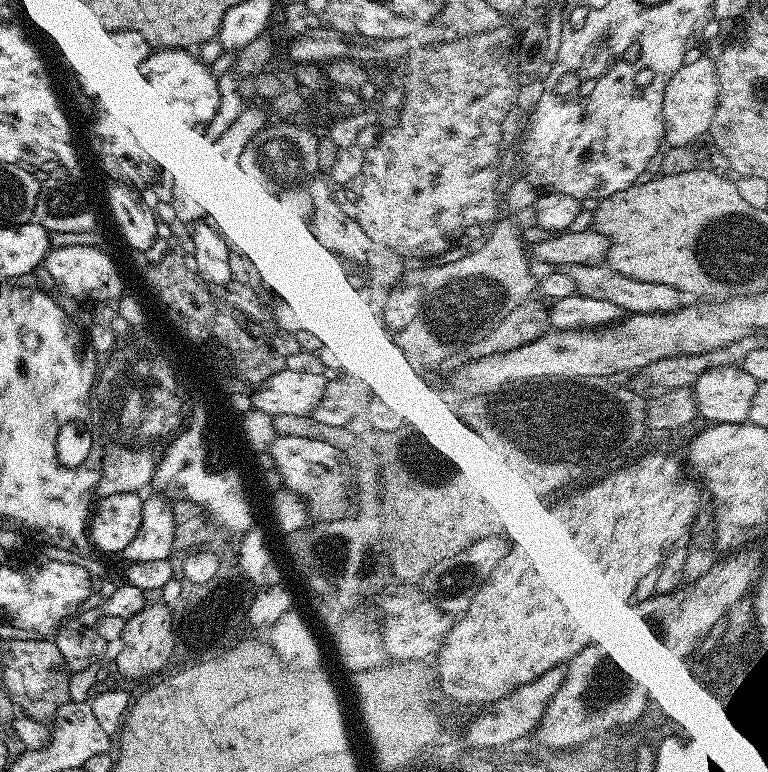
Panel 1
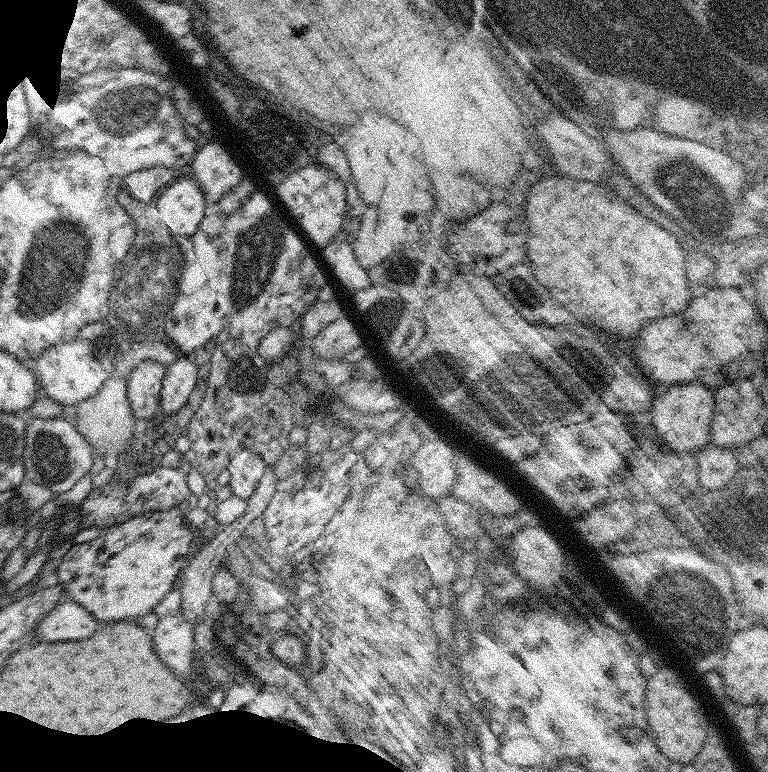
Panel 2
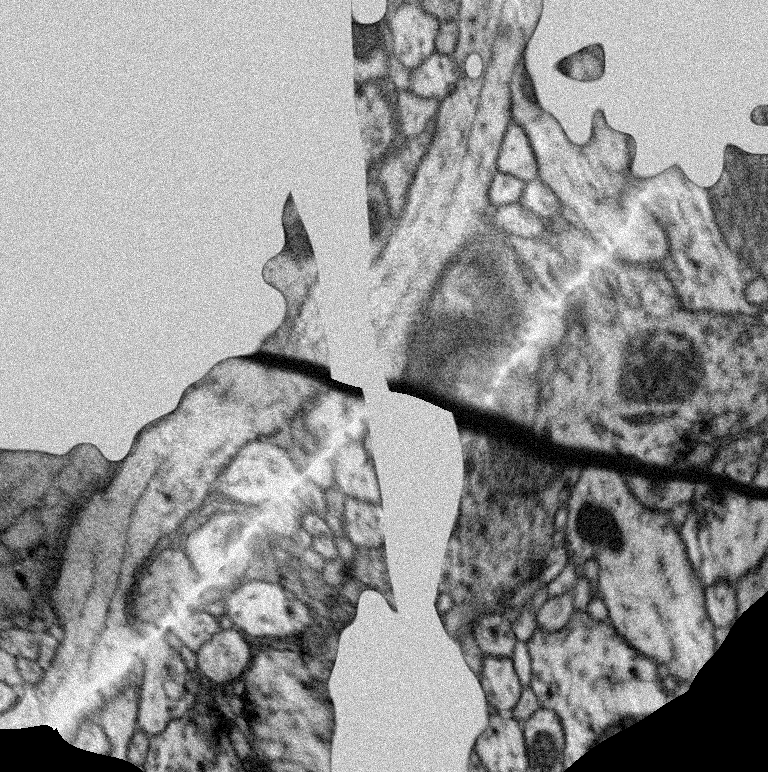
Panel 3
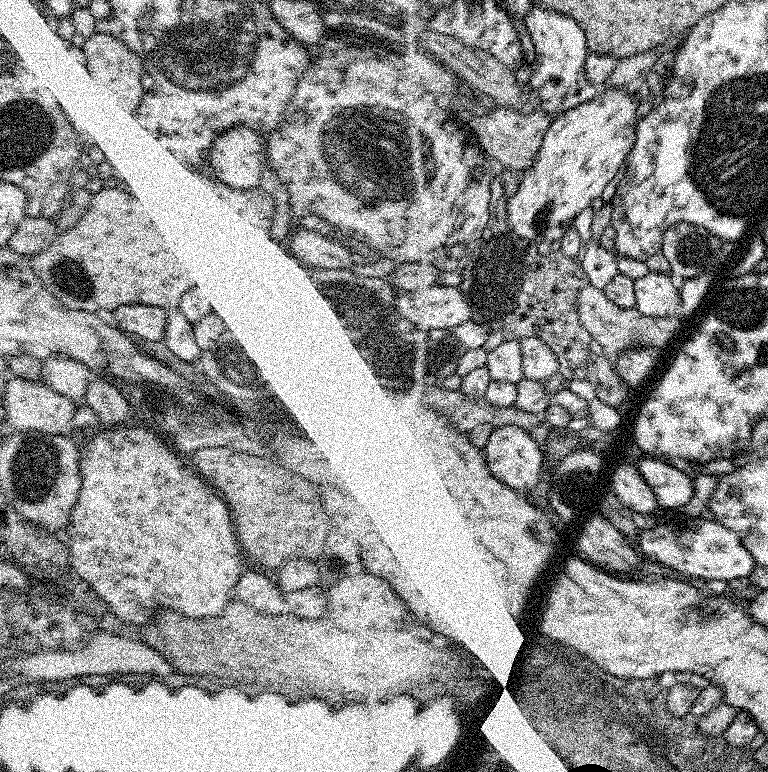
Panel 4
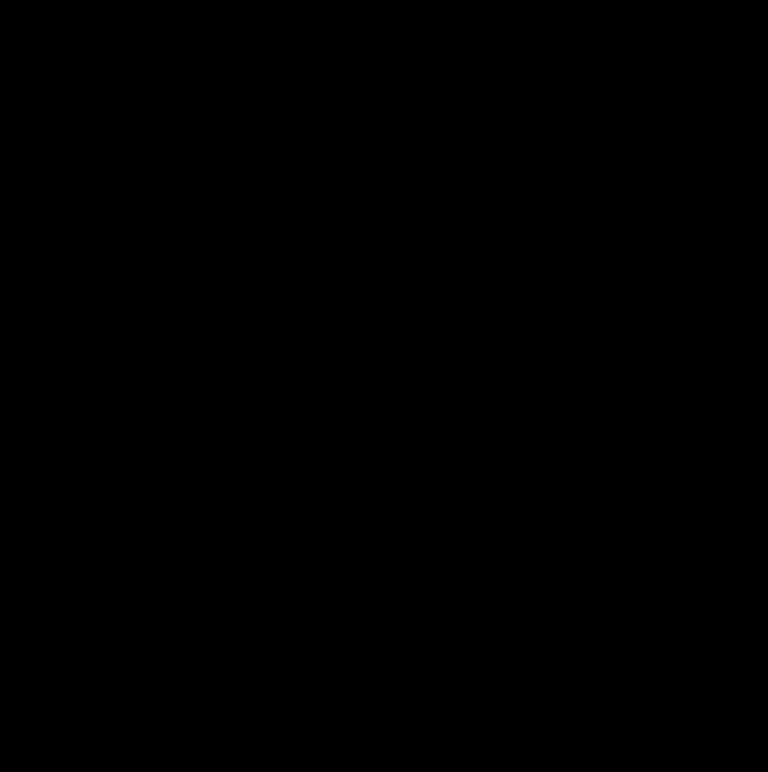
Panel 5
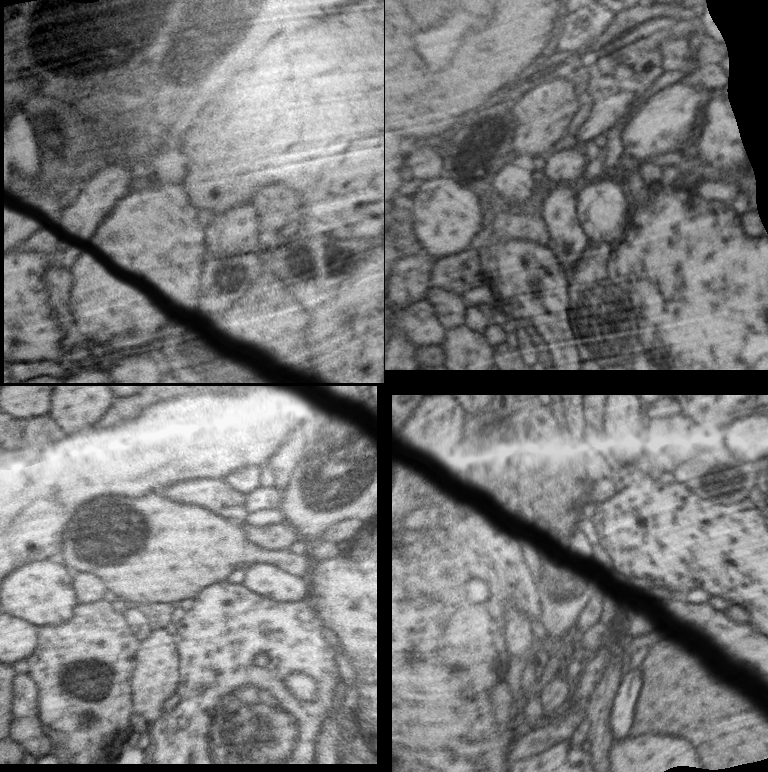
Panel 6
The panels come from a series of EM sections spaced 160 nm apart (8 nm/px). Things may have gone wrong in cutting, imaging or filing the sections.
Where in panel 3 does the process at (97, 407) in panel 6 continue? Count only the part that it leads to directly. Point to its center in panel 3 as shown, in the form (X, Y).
(435, 74)

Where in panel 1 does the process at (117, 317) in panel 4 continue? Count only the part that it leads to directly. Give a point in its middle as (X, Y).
(652, 298)

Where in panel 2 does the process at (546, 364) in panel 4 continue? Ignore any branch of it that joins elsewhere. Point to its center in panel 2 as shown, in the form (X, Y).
(345, 335)

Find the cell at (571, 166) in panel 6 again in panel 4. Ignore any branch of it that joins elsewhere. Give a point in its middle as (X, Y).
(631, 491)

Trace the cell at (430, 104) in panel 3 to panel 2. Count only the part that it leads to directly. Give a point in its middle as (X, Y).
(625, 396)

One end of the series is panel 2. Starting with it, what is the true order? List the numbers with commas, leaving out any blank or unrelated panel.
2, 1, 6, 3, 4

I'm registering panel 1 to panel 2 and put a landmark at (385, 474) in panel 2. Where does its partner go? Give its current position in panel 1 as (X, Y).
(375, 288)

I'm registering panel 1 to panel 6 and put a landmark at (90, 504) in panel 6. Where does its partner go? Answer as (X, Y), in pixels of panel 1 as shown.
(743, 280)

